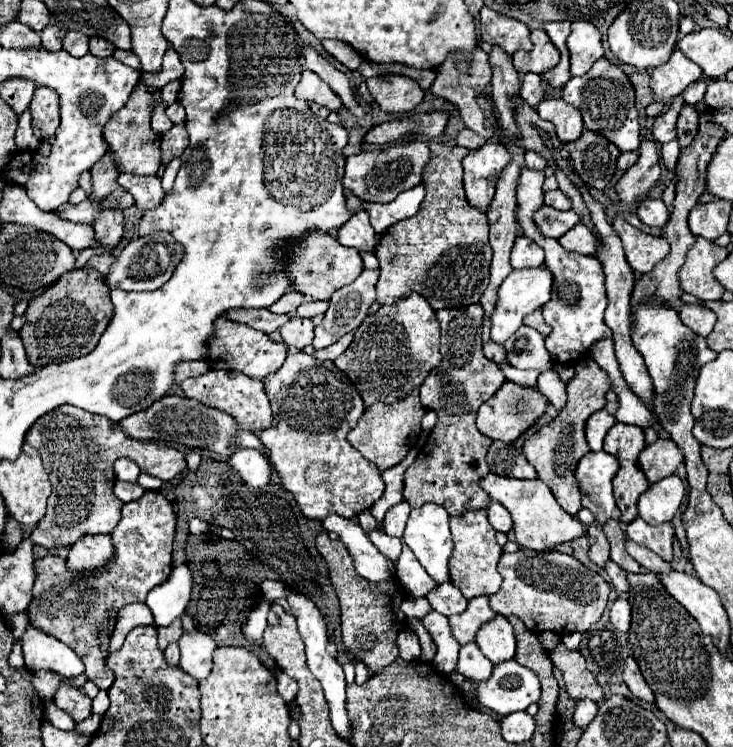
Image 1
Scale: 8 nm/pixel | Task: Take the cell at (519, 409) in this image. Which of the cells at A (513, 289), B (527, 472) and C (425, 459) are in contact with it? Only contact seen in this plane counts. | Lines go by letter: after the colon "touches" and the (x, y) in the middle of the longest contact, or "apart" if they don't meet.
A: apart
B: touches (503, 441)
C: touches (478, 410)

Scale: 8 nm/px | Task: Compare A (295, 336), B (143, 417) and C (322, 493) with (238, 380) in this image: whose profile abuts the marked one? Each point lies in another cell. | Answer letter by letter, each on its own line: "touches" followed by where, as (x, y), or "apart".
A: apart
B: touches (222, 411)
C: touches (270, 408)

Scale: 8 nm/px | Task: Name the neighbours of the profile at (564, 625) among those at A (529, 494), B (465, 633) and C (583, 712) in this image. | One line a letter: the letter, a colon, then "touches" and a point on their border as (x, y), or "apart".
A: touches (535, 549)
B: touches (491, 607)
C: apart

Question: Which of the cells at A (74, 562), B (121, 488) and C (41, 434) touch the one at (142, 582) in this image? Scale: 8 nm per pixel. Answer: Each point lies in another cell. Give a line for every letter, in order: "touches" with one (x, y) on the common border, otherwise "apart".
A: touches (97, 567)
B: touches (136, 498)
C: touches (118, 520)

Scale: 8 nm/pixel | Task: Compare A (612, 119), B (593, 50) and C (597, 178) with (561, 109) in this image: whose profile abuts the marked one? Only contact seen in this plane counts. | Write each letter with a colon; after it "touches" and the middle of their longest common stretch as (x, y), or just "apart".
A: touches (576, 109)
B: apart
C: touches (575, 139)

